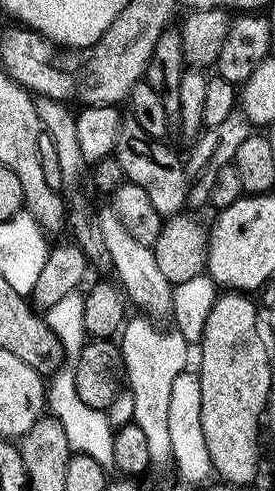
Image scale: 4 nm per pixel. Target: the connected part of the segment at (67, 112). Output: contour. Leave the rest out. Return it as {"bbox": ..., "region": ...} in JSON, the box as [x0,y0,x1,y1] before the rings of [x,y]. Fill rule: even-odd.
{"bbox":[36,96,113,275],"region":[[[36,96],[36,114],[39,115],[41,126],[55,144],[56,155],[59,160],[60,186],[59,191],[65,200],[67,210],[67,225],[73,228],[74,242],[84,253],[88,266],[101,275],[112,274],[113,264],[111,255],[108,252],[107,243],[104,242],[103,229],[101,227],[101,214],[99,204],[99,194],[95,187],[92,166],[87,163],[87,159],[80,150],[74,110],[69,109],[69,105],[64,102],[53,100],[47,96]]]}

